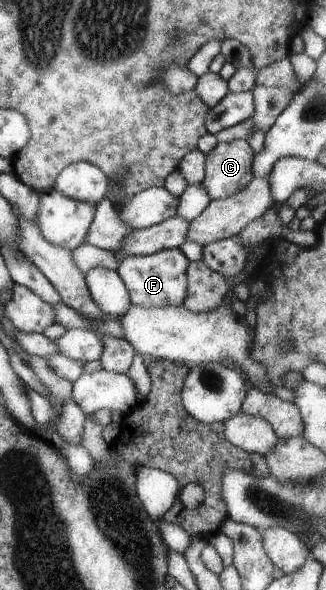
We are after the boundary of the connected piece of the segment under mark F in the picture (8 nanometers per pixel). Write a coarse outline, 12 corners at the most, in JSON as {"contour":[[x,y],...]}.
{"contour":[[178,248],[132,254],[114,270],[130,306],[177,306],[190,262]]}

